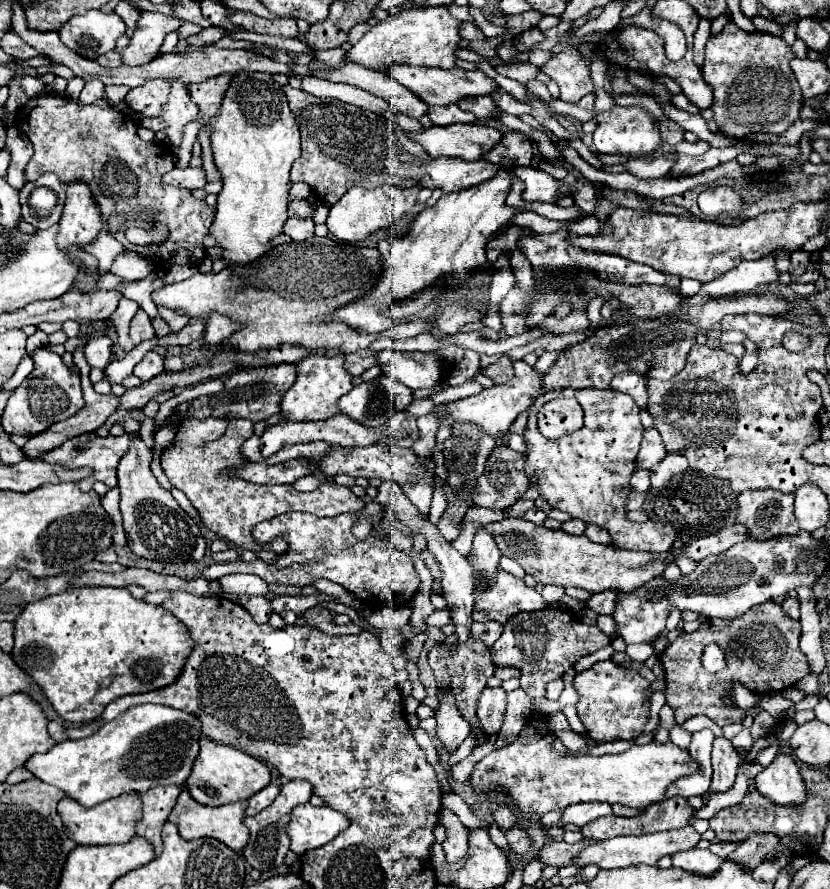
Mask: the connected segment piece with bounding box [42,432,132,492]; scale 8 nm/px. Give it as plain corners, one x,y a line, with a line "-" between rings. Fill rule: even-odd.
90,432
90,434
76,436
76,438
72,438
72,440
66,440
60,448
52,450
52,454
50,454
50,452
44,454
42,460
52,462
52,464
62,464
62,466
66,466
66,468
82,468
82,466
92,468
94,474
88,478
88,482
86,482
86,480
78,482
80,490
84,490
84,492
92,490
92,484
90,484
90,482
98,482
98,480
104,482
108,488
114,488
114,486
118,484
118,480
116,480
116,466
118,466
120,458
124,456
124,452
130,448
130,444
132,444
130,440
132,440
130,434
122,434
122,436
118,436
118,438
114,438
114,436
104,436
104,438
102,438
102,436
98,436
96,432

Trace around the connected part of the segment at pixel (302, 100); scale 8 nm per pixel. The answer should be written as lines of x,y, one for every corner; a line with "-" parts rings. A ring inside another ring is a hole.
284,86
284,92
302,134
302,156
292,166
292,172
290,172
292,183
305,182
320,202
326,202
330,206
336,204
352,186
376,188
382,184
394,184
400,188
430,188
430,190
439,188
445,193
450,193
478,186
490,180
500,168
498,164
492,164
486,160
467,162
460,158
430,158
428,152
420,148
420,144
408,138
392,120
384,116
366,112
356,106
352,108
350,104
340,104
340,100
320,100
292,86

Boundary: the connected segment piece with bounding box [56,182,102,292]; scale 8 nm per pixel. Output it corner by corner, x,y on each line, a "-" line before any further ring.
82,182
68,184
66,194
68,196
66,196
64,212
62,212
62,218
60,218
60,230
56,234
56,244
58,244
58,248
64,248
64,252
70,252
72,260
76,260
76,264
80,264
80,268
90,270
88,278
76,278
76,284
72,288
76,292
94,292
96,290
96,282
100,280
100,274
96,272
96,258
88,256
82,248
86,244
92,244
92,240
96,240
96,236
100,234
100,228
102,228
100,212
96,208
96,204
92,200
92,194
90,194
90,188
86,184
82,184

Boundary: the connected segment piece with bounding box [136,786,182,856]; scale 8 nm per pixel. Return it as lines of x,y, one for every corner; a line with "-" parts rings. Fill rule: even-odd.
156,786
142,794
144,818
138,822
136,832
154,846
156,856
160,856
162,852
162,826
168,820
168,814
172,812
180,790
180,786

